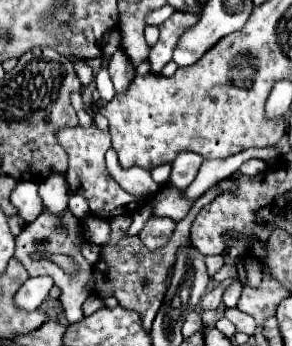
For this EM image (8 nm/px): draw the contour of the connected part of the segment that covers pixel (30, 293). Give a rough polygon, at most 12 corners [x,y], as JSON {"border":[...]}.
{"border":[[30,277],[16,305],[34,311],[52,289],[52,277]]}

